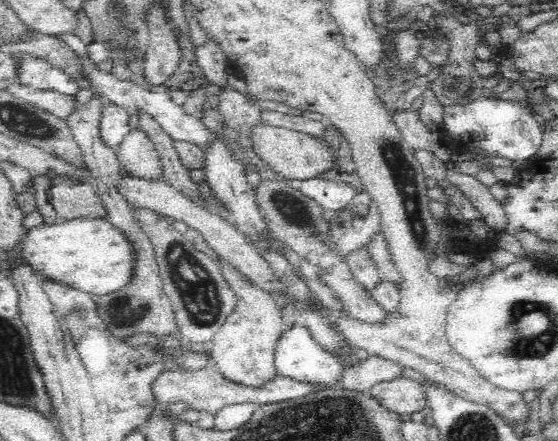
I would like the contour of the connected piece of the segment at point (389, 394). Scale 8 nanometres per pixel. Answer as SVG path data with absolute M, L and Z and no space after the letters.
M401 377L389 382L379 382L372 386L369 396L379 401L388 411L413 414L427 407L427 391L417 380Z

